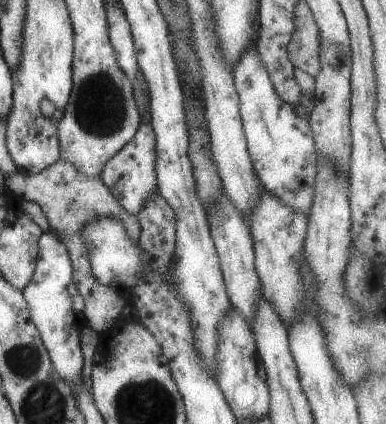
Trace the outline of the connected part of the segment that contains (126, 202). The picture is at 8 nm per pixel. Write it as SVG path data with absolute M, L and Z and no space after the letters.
M149 116L147 120L140 118L135 134L121 150L117 150L103 166L99 178L105 184L111 196L131 215L139 214L143 208L145 196L157 191L155 176L155 134L151 128Z

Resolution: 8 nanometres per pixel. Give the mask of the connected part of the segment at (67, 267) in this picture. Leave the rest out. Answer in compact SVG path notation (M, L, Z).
M45 231L39 236L37 246L35 270L27 286L20 291L55 372L72 389L75 384L81 382L83 355L79 348L79 334L86 327L85 317L81 313L84 300L75 288L71 261L65 244L53 231Z

